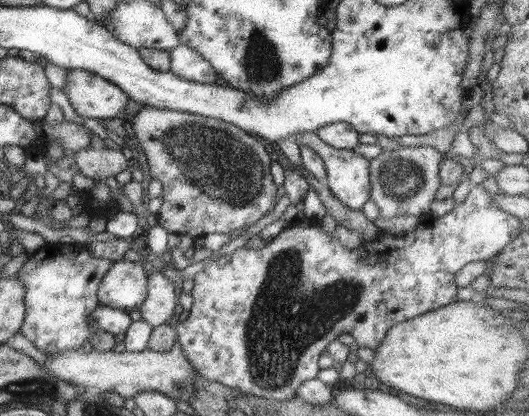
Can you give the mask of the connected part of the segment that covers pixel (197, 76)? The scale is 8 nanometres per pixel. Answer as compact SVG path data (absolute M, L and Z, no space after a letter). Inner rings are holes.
M183 44L168 51L169 72L180 79L193 83L215 84L218 78L211 65L193 49Z

